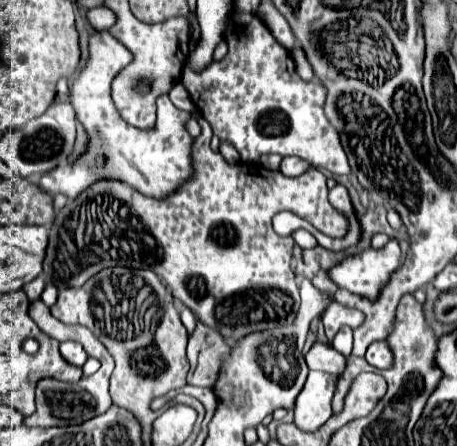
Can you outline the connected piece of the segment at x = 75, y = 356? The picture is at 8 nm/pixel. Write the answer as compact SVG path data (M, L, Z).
M63 341L61 343L61 355L65 357L65 361L69 361L71 365L77 365L77 367L81 367L89 357L87 351L83 349L83 345L77 341Z

